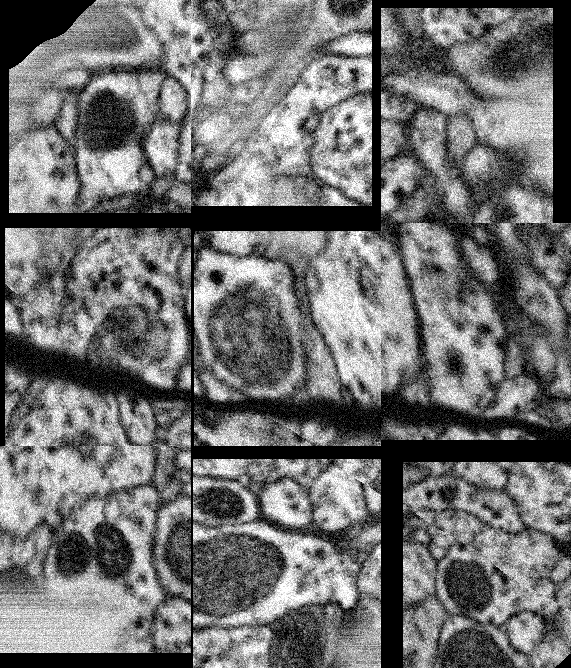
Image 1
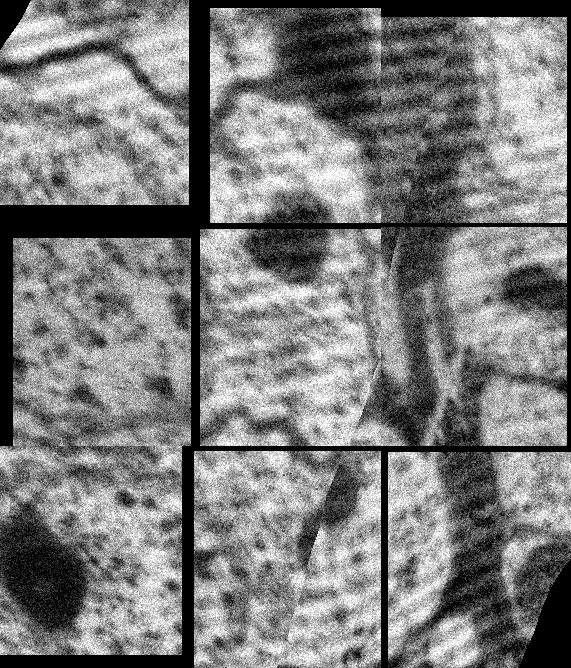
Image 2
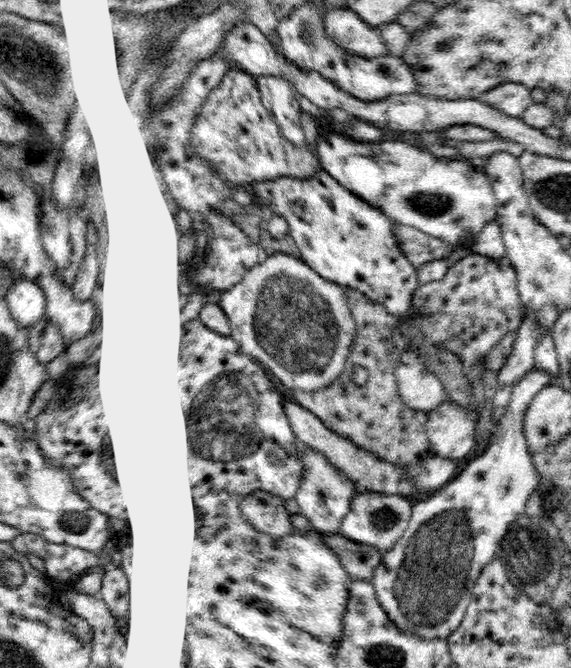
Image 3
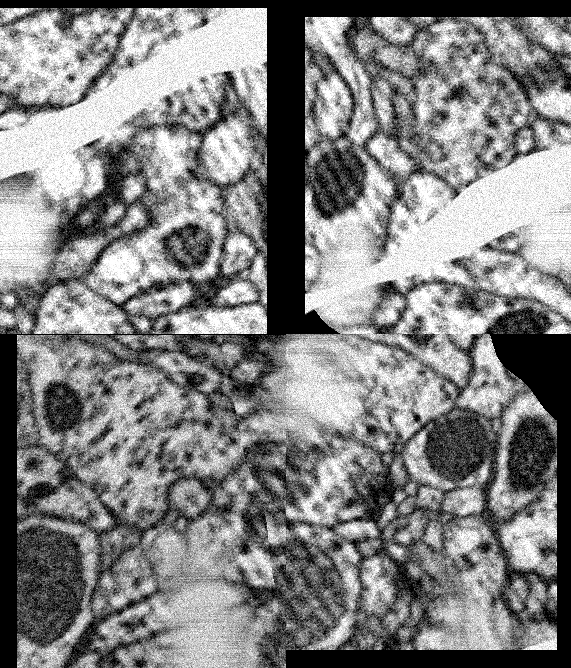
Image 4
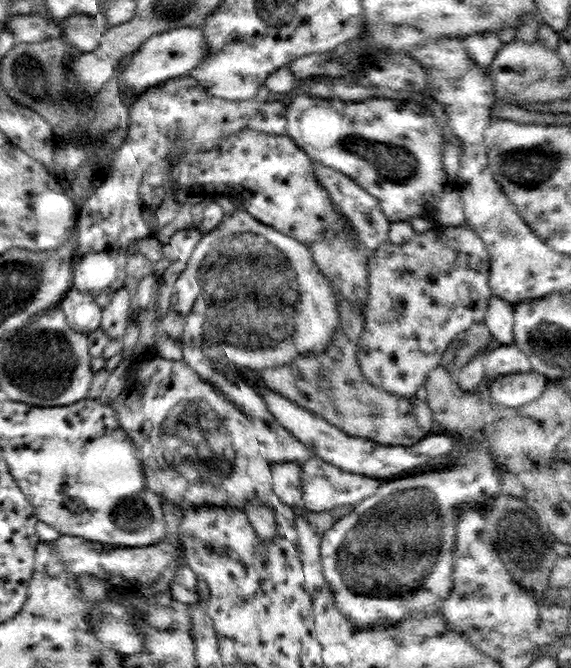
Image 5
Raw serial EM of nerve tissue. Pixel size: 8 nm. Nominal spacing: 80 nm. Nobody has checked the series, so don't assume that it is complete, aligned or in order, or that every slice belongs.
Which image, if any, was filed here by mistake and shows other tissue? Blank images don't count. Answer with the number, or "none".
2

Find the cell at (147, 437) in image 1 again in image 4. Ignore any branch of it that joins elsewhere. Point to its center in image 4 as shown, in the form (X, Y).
(189, 497)

